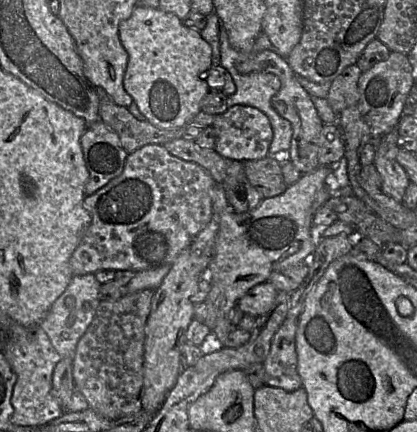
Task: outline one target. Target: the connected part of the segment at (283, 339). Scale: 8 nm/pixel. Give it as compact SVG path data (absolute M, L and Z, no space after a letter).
M286 318L276 332L269 354L263 363L265 385L288 392L302 387L296 350L297 329L298 319Z

